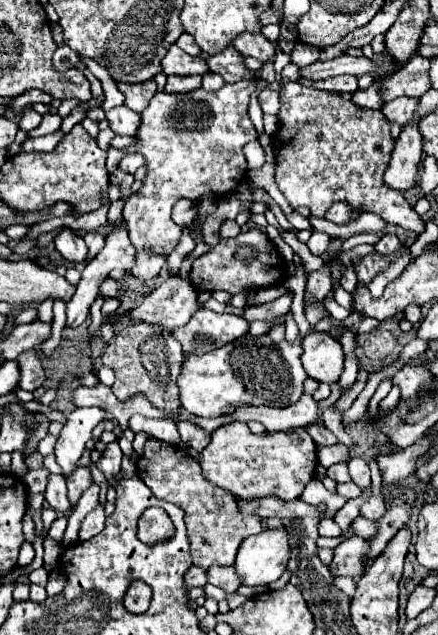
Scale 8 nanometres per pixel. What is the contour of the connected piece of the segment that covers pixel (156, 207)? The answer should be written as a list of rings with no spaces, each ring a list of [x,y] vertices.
[[[242,79],[234,85],[226,83],[216,93],[206,93],[204,89],[186,93],[186,95],[168,95],[158,91],[150,105],[142,111],[142,125],[136,133],[138,145],[134,149],[126,149],[128,153],[142,153],[146,157],[148,175],[144,177],[144,185],[140,193],[132,195],[122,209],[124,221],[128,223],[128,235],[136,251],[156,251],[156,255],[168,257],[174,247],[178,245],[182,233],[180,225],[176,225],[170,217],[172,205],[176,199],[186,197],[194,201],[202,199],[222,199],[236,191],[236,187],[246,177],[246,159],[242,153],[242,147],[256,139],[258,133],[248,117],[248,99],[256,91],[260,79]]]

